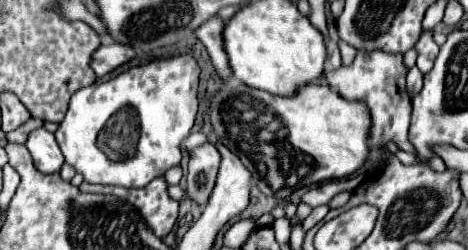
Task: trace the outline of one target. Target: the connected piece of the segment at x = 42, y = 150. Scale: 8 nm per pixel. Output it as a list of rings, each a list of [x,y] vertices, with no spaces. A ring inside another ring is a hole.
[[[46,128],[32,130],[26,140],[26,148],[30,150],[34,158],[34,166],[42,174],[60,172],[60,166],[64,164],[64,156],[60,152],[60,146],[54,140],[54,134],[50,134]]]

